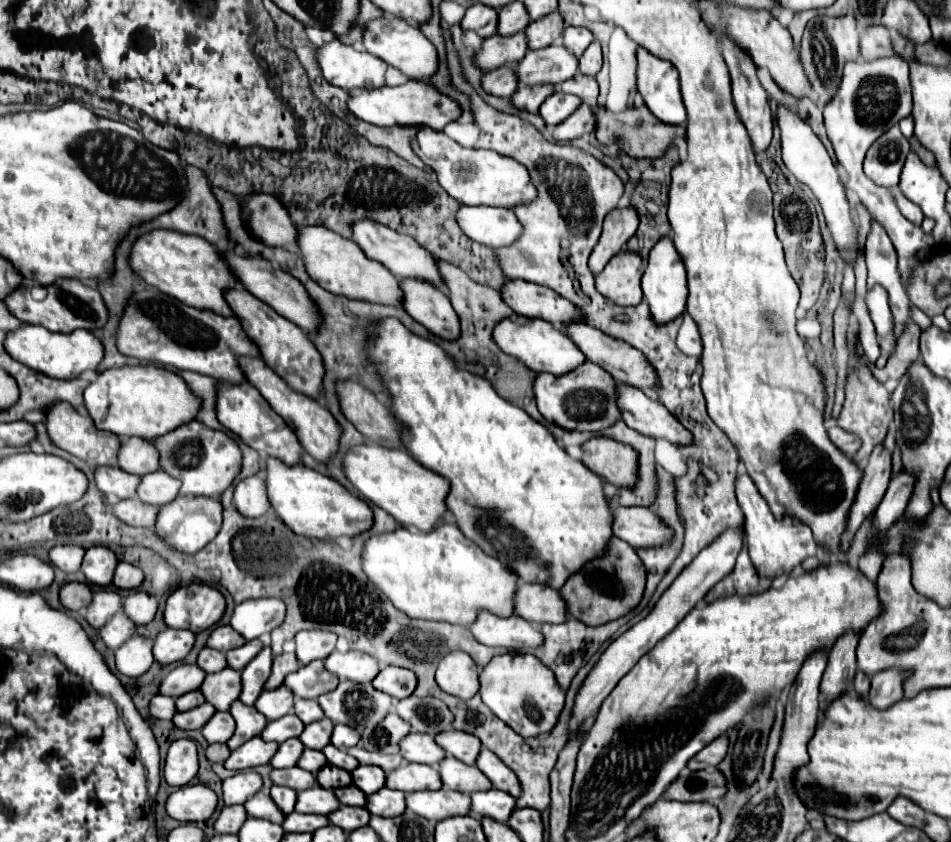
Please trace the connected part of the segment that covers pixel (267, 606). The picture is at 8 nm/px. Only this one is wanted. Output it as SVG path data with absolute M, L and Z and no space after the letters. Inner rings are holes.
M258 598L242 602L234 608L230 626L246 640L256 640L270 634L284 622L286 606L280 598Z

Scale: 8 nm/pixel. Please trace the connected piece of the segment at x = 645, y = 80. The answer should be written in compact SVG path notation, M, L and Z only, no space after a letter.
M638 48L638 92L648 110L666 124L686 124L686 108L680 96L680 80L676 68Z

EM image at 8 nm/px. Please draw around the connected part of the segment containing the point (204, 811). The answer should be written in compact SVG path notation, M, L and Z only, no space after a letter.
M192 784L170 794L166 812L178 822L206 822L218 806L218 796L204 784Z

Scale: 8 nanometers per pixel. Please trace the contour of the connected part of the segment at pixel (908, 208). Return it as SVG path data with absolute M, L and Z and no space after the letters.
M896 192L894 196L896 196L896 202L898 202L900 212L902 212L902 214L912 222L912 224L920 226L922 220L924 220L924 214L920 212L920 206L918 206L918 204L912 204L912 202L910 202L904 194L900 194L900 192Z

